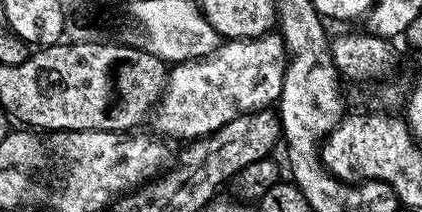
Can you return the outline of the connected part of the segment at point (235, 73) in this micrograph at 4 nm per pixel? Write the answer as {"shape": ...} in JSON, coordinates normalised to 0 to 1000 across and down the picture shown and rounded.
{"shape":[[[645,146],[588,193],[538,184],[486,274],[408,302],[396,349],[396,410],[363,519],[365,623],[469,656],[512,627],[573,538],[649,500],[671,443],[682,283],[668,170]]]}

